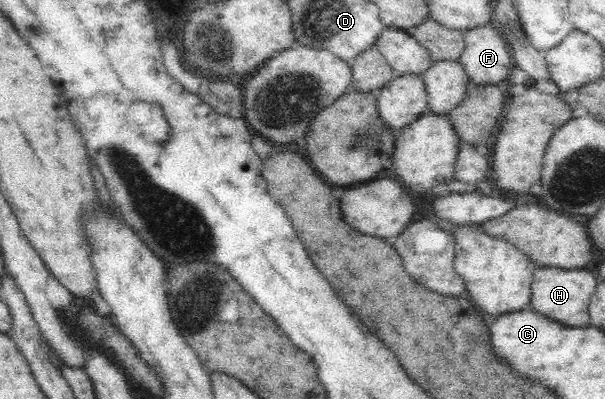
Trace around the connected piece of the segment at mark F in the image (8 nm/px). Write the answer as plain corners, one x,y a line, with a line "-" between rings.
493,22
465,30
465,48
459,57
471,85
504,83
510,75
511,49

